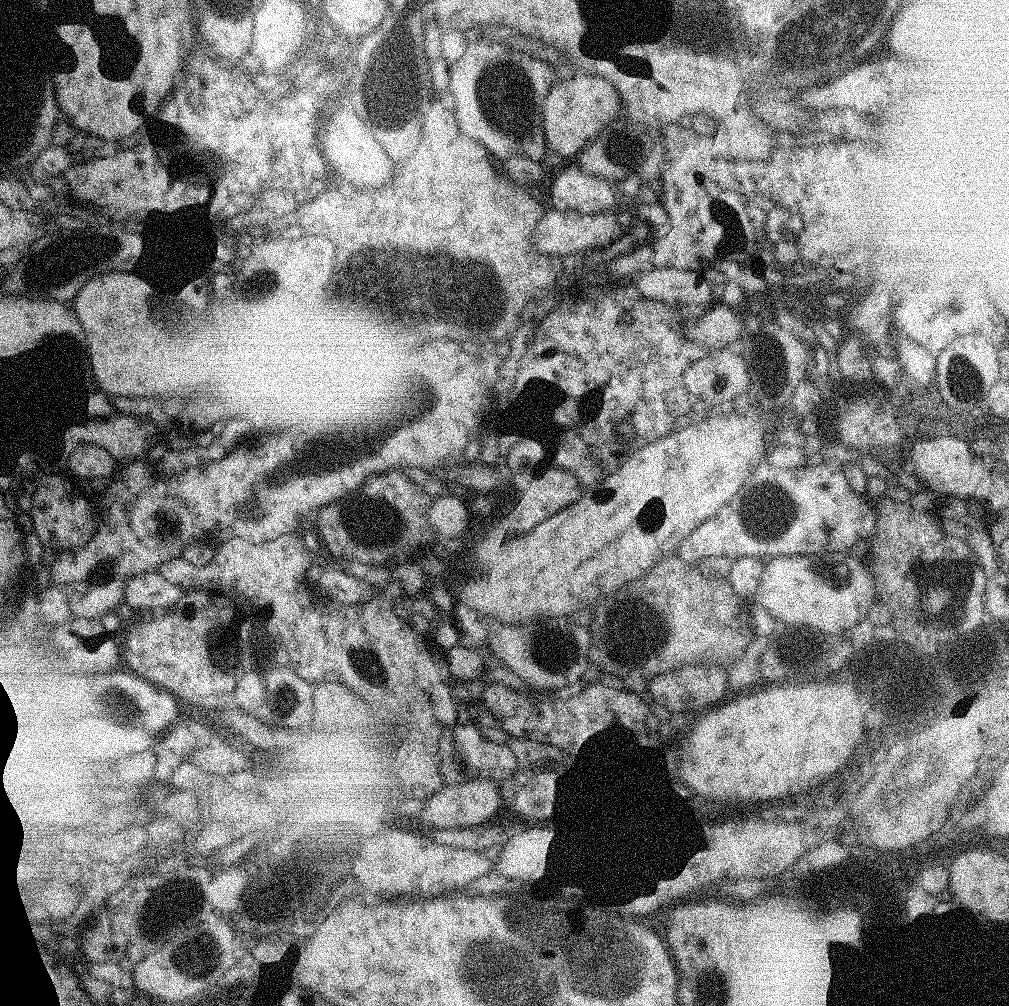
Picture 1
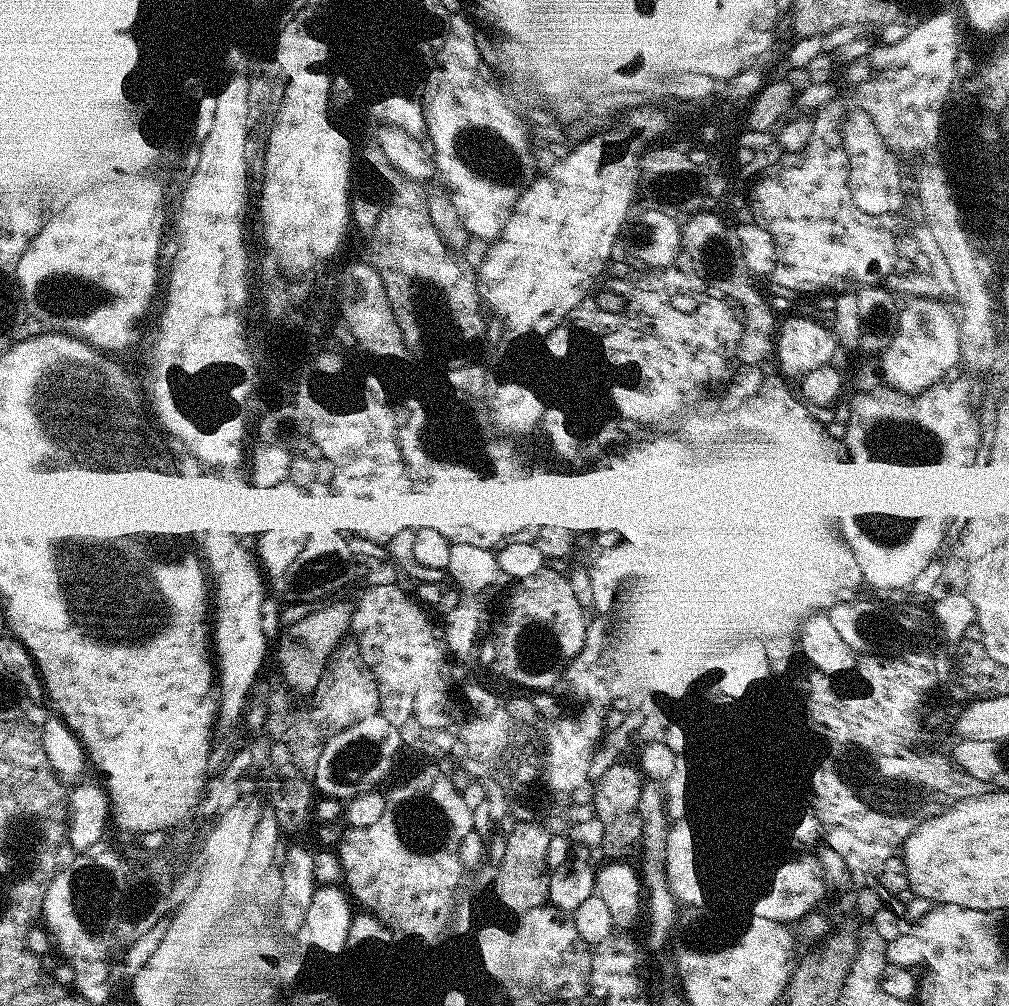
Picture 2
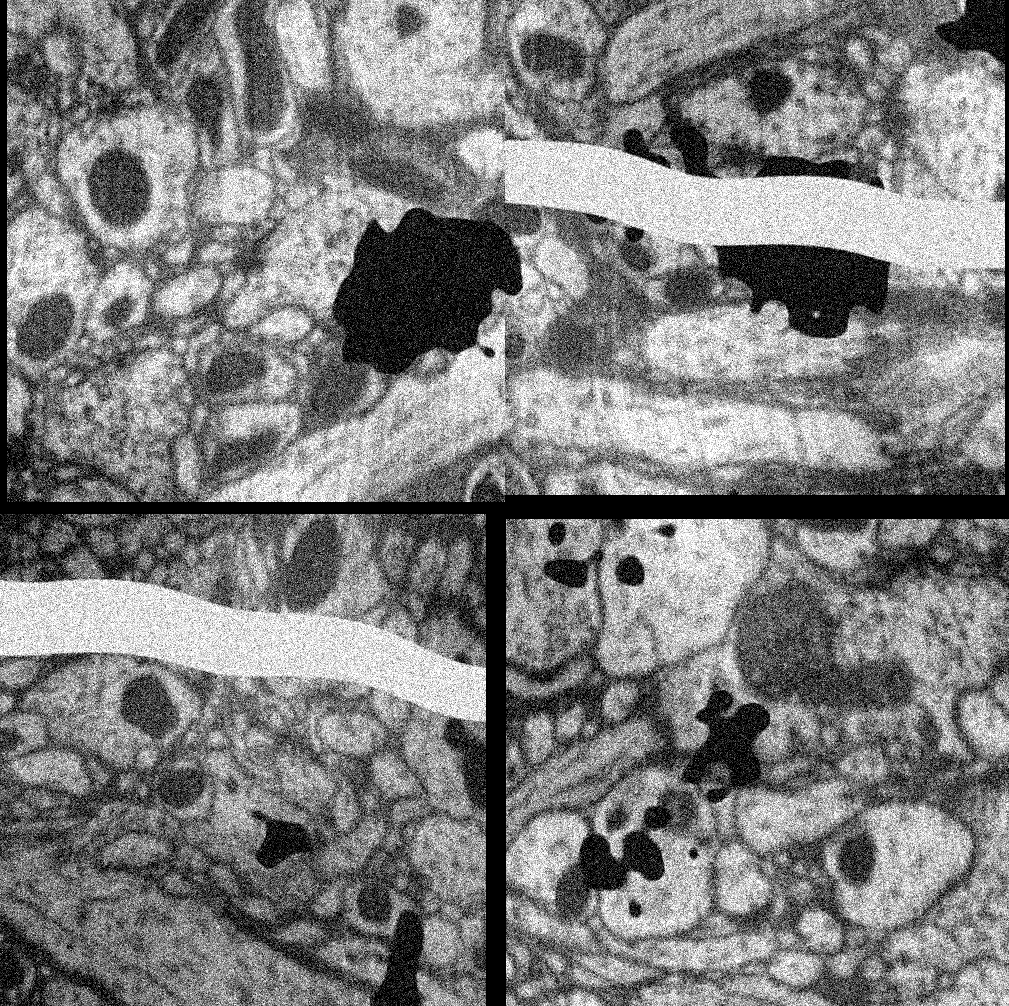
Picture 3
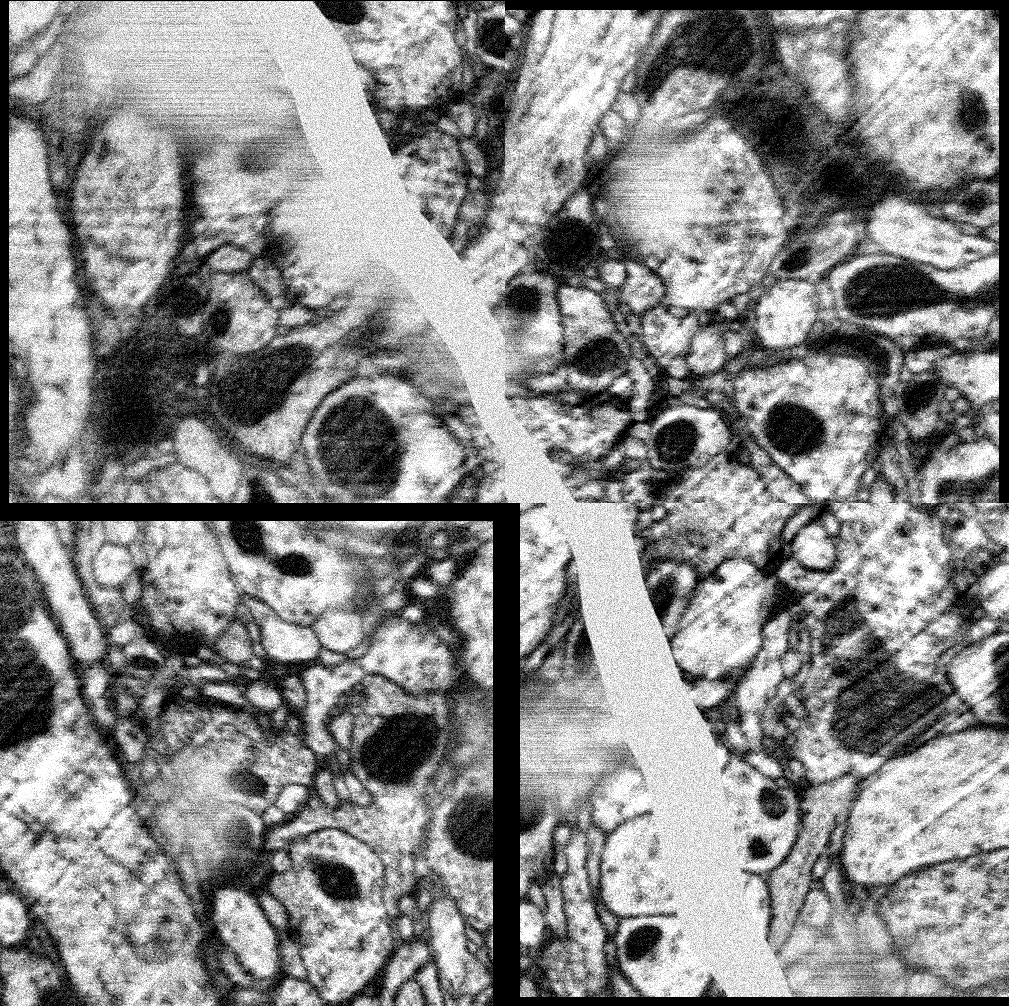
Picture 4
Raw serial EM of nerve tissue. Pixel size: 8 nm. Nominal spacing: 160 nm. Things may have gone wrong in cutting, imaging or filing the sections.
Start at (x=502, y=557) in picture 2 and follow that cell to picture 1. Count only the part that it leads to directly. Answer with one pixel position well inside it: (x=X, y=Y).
(x=447, y=513)

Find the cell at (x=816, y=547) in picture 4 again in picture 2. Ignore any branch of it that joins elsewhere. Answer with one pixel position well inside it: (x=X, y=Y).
(x=823, y=645)

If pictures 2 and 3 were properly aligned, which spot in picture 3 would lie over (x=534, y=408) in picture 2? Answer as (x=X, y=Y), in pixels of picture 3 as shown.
(x=535, y=95)

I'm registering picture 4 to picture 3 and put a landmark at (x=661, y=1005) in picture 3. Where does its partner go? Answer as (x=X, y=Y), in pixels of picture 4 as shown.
(x=527, y=867)

